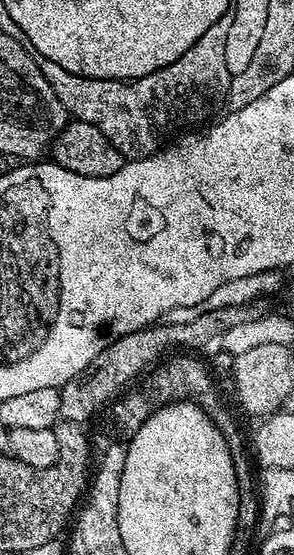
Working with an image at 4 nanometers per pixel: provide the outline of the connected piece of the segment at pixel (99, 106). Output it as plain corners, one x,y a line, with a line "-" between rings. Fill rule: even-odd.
224,23
213,26
177,66
157,74
157,78
149,78
149,82
141,82
141,106
149,106
149,110
141,110
141,106
133,106
133,98
137,98
137,86
113,86
113,82
85,82
85,78
73,78
73,74
65,74
65,70
57,70
57,66
49,66
45,62
43,76
55,88
59,100
78,122
95,124
115,148
125,146
125,150
133,150
133,146
145,146
152,154
157,153
153,146
153,138
157,138
157,130
165,134
169,126
177,130
177,102
181,102
181,123
189,118
189,128
197,128
208,123
217,109
226,105
230,75
227,72
227,60
223,60
223,40
227,40
227,28
-
161,102
169,106
169,110
161,110

